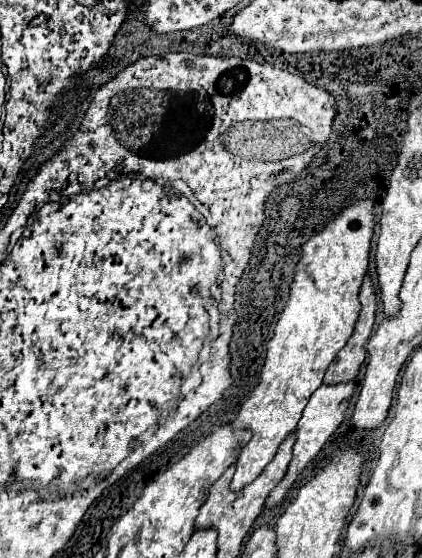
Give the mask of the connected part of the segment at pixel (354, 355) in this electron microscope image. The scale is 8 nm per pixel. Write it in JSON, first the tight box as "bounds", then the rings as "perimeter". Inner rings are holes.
{"bounds":[323,275,377,385],"perimeter":[[[369,275],[363,279],[359,299],[361,299],[361,315],[359,315],[359,321],[355,325],[355,333],[351,335],[347,345],[335,355],[335,359],[327,367],[327,373],[325,373],[325,379],[323,379],[325,385],[353,381],[359,373],[361,363],[365,361],[365,355],[367,355],[365,353],[365,343],[369,341],[369,337],[373,333],[375,311],[377,311],[375,287],[373,287],[373,281],[371,281]]]}

